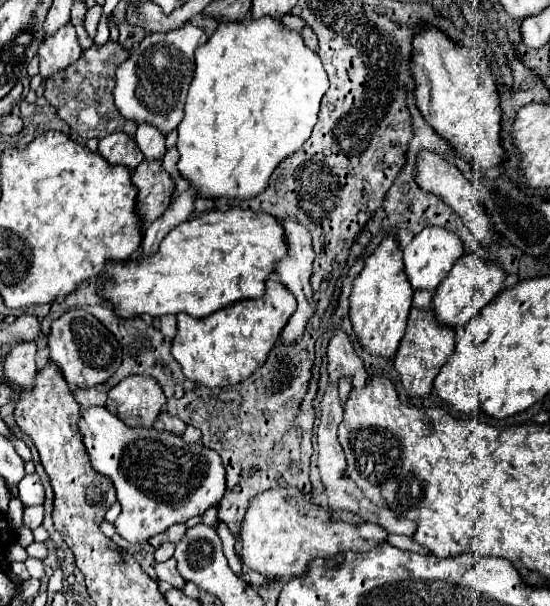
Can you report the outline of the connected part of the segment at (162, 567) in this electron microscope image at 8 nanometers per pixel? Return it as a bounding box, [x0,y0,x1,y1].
[156,559,186,589]

